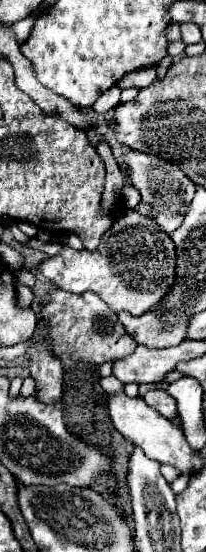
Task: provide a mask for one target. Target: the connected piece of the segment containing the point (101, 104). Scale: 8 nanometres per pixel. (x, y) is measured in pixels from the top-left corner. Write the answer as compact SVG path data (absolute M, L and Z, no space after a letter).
M117 85L111 87L111 91L105 91L105 93L93 103L93 109L103 115L103 113L107 113L109 109L117 107L117 105L119 105L119 93L121 93L121 89L119 89Z

